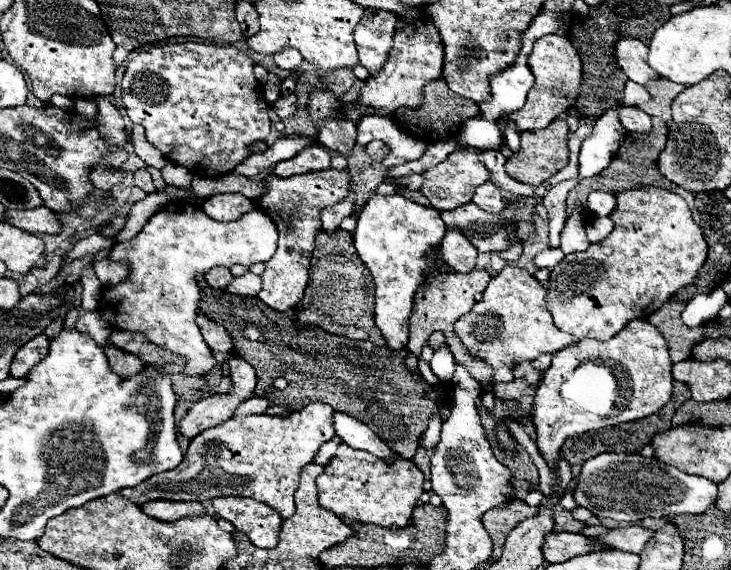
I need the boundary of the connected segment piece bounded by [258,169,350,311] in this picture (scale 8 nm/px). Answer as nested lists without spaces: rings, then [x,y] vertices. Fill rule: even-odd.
[[[326,169],[306,175],[294,175],[280,179],[268,175],[266,195],[260,197],[260,209],[266,211],[278,227],[280,241],[272,259],[266,261],[266,271],[262,273],[262,289],[258,299],[276,311],[286,311],[298,305],[304,295],[310,271],[310,257],[314,249],[314,239],[320,229],[320,211],[328,205],[340,203],[350,189],[350,173],[338,169]]]

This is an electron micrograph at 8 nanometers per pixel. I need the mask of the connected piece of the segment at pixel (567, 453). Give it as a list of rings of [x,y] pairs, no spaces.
[[[674,381],[674,395],[672,399],[658,411],[658,419],[650,419],[644,417],[642,421],[632,421],[632,423],[624,423],[624,425],[616,425],[616,427],[608,427],[608,429],[600,429],[600,431],[592,431],[592,433],[584,433],[584,435],[576,435],[576,437],[568,437],[568,441],[564,441],[562,445],[562,455],[568,459],[570,467],[572,467],[572,475],[578,477],[580,469],[584,465],[584,461],[596,457],[598,453],[608,453],[608,451],[618,451],[618,453],[640,453],[642,447],[650,445],[652,437],[656,433],[664,433],[670,429],[670,419],[674,415],[674,411],[690,399],[690,389],[686,383],[682,381]]]

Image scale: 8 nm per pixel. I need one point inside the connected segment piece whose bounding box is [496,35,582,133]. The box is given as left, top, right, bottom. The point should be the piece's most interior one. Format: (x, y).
(555, 64)

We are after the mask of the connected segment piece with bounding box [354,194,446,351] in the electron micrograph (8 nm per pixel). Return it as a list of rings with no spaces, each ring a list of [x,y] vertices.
[[[376,194],[362,209],[358,217],[358,225],[354,231],[354,247],[362,263],[368,267],[374,279],[374,323],[380,329],[382,337],[386,339],[388,349],[404,349],[408,343],[408,317],[412,313],[412,299],[416,289],[424,281],[424,271],[436,265],[434,249],[440,245],[442,237],[446,233],[446,225],[440,219],[440,213],[434,207],[424,207],[414,203],[412,199],[406,199],[399,194]]]

